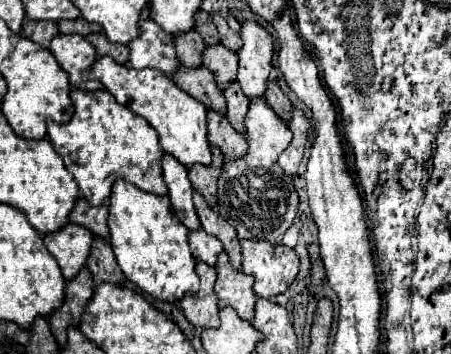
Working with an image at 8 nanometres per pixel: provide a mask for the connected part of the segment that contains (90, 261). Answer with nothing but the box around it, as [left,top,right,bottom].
[87,236,123,286]

